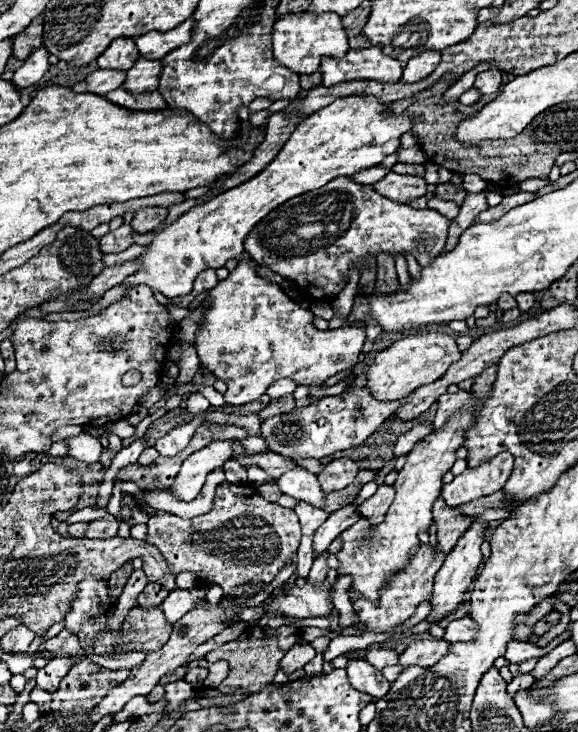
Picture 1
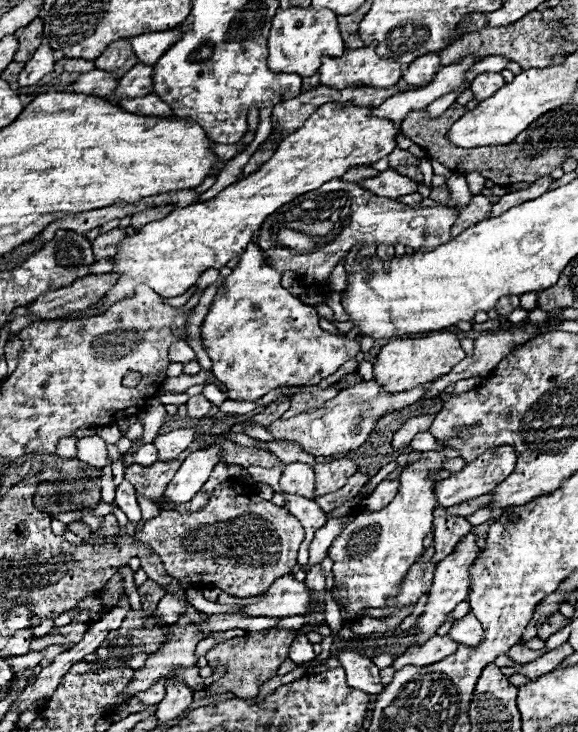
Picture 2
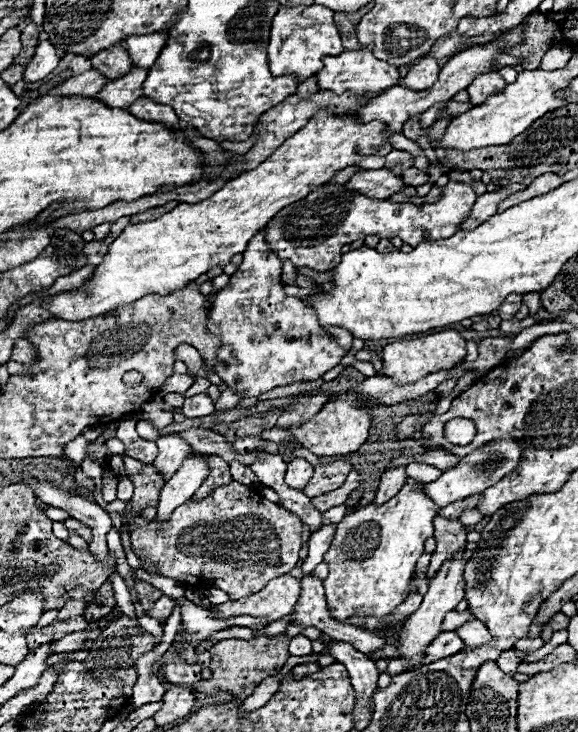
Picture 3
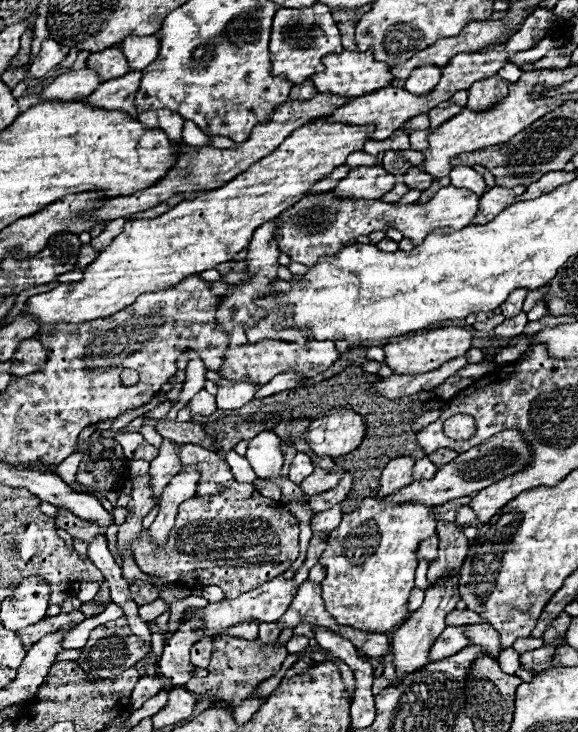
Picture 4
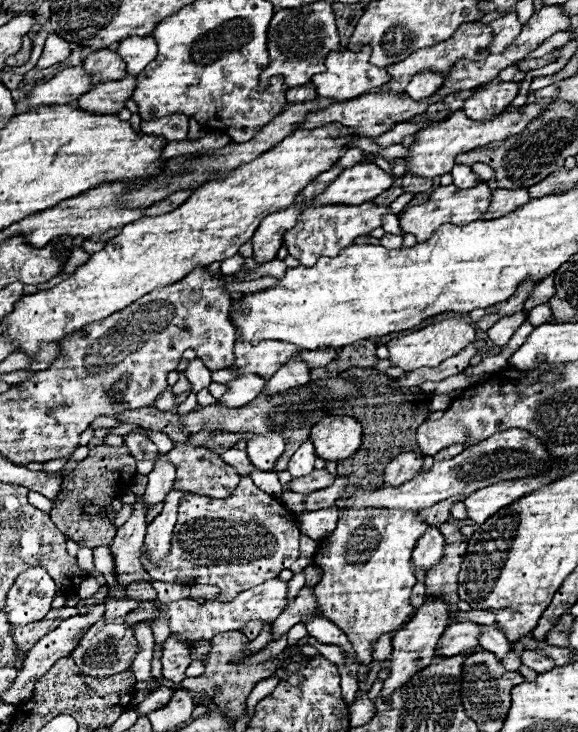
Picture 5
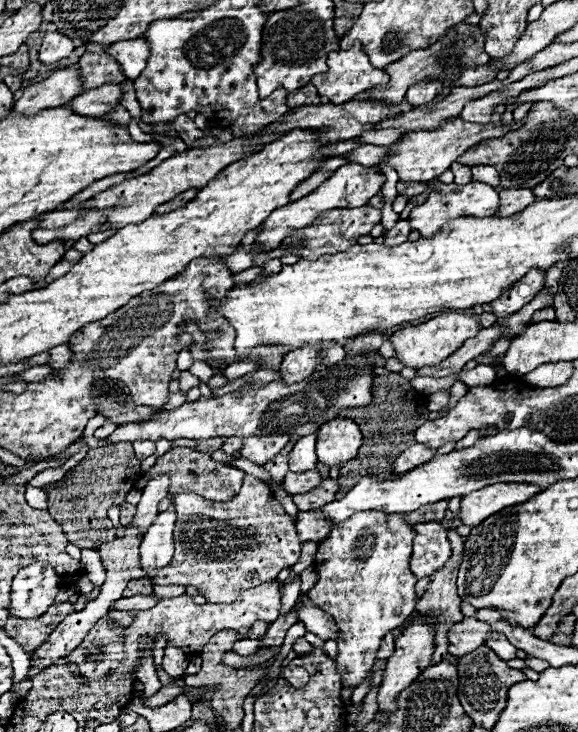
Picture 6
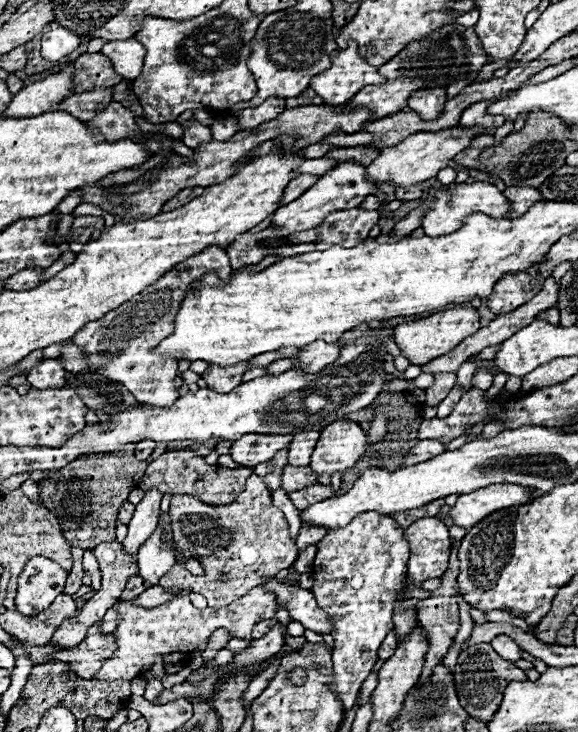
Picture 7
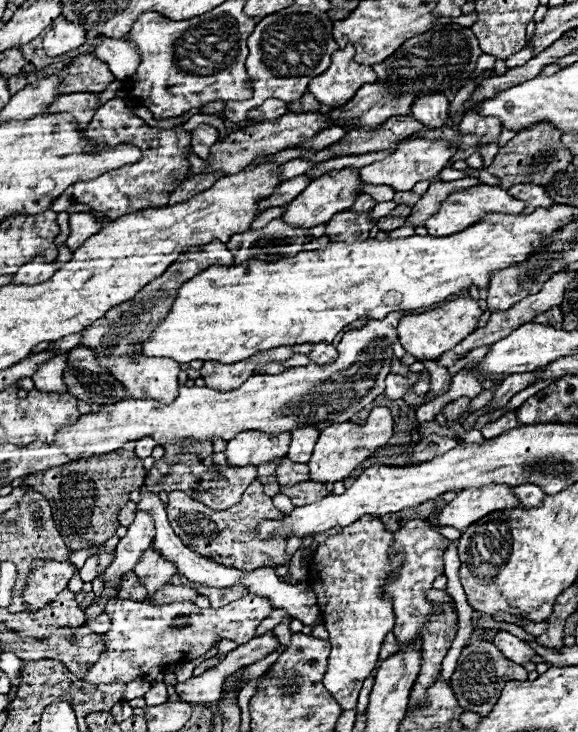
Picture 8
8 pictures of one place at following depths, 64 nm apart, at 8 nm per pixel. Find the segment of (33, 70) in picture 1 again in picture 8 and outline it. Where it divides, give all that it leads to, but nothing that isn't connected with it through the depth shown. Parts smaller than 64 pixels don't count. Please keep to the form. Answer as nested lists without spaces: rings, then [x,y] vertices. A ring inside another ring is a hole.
[[[56,20],[52,28],[44,34],[44,52],[50,58],[56,58],[64,52],[70,52],[86,42],[86,32],[80,24],[72,24],[66,20]]]

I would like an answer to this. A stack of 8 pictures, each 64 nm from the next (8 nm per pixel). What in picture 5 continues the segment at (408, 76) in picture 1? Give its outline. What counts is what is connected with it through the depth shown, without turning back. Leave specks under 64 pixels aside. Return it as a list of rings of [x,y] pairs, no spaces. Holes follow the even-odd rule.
[[[418,72],[418,76],[414,76],[414,80],[410,80],[410,84],[406,86],[406,94],[414,100],[428,98],[440,88],[442,80],[444,76],[438,76],[438,72]]]

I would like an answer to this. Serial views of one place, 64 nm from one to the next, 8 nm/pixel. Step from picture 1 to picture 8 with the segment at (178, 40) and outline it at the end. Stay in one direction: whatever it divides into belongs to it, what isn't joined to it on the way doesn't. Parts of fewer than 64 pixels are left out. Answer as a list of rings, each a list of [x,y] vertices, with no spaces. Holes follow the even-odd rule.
[[[104,38],[102,44],[92,54],[104,60],[118,80],[134,76],[140,64],[138,46],[130,44],[130,40],[124,38]]]

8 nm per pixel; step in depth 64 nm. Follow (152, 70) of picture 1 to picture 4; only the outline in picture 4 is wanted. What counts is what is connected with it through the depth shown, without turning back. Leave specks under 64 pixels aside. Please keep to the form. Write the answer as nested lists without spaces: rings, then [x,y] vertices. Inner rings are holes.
[[[128,72],[118,80],[108,80],[100,84],[98,90],[94,90],[92,96],[88,96],[84,102],[104,110],[122,110],[137,119],[134,96],[138,92],[140,80],[142,80],[142,72]]]

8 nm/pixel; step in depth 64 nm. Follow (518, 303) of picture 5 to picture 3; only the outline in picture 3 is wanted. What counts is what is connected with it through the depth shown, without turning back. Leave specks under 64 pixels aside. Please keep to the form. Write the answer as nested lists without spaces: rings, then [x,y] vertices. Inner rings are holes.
[[[510,294],[498,306],[498,314],[500,314],[502,320],[512,320],[512,316],[520,310],[520,306],[522,306],[522,294]]]

